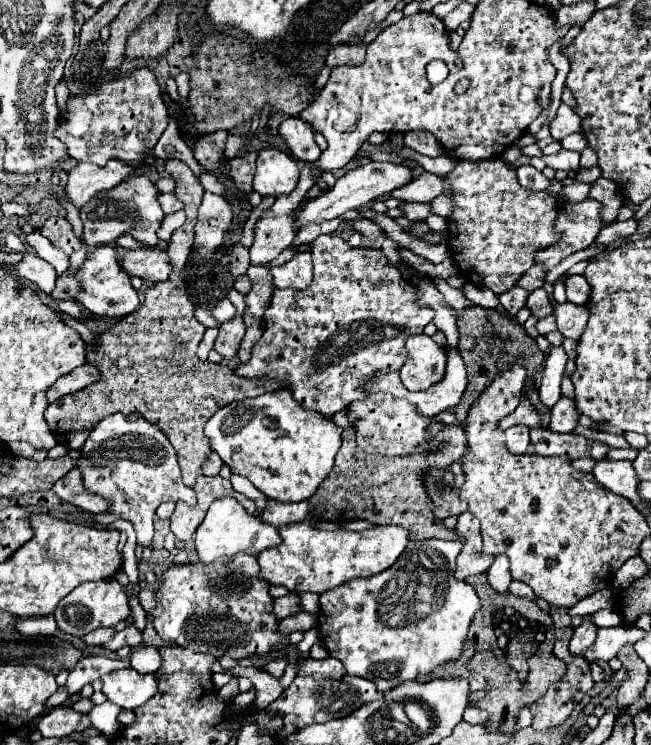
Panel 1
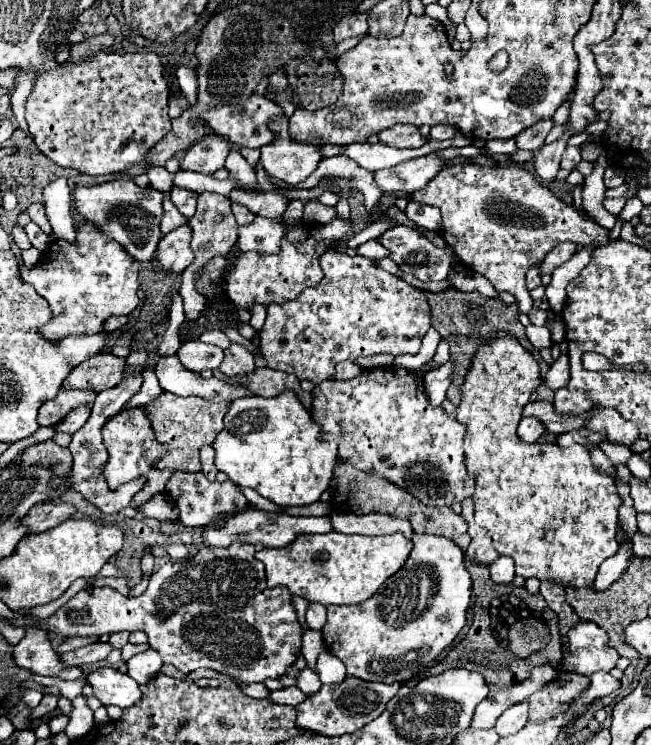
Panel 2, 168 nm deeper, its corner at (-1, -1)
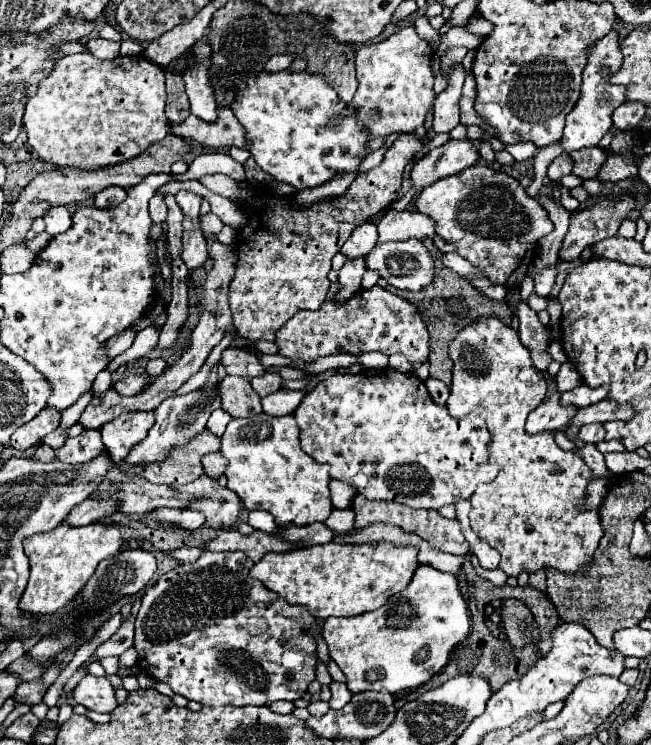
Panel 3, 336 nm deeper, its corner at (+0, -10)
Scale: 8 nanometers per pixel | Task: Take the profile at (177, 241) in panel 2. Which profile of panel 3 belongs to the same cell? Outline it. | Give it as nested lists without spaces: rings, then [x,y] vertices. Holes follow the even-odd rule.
[[[186,218],[182,224],[184,224],[184,234],[182,234],[182,254],[180,254],[180,258],[184,260],[188,270],[194,270],[208,260],[206,242],[204,242],[204,236],[200,234],[198,220]]]

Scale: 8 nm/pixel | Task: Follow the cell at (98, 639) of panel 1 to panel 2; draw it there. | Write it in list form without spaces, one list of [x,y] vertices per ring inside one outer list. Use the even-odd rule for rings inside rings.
[[[67,637],[67,639],[57,647],[57,653],[63,655],[63,653],[67,653],[67,651],[75,651],[75,649],[79,649],[79,647],[83,647],[83,645],[93,643],[93,641],[95,641],[93,637]]]

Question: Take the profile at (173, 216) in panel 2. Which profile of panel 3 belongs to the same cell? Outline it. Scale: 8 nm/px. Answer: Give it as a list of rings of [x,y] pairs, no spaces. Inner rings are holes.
[[[156,194],[150,202],[150,218],[152,218],[152,224],[166,222],[166,206],[164,206],[164,200],[160,198],[160,194]]]

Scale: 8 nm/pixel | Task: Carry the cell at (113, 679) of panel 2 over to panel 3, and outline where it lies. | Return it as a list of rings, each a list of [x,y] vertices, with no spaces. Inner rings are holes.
[[[84,676],[80,684],[74,688],[74,700],[88,710],[94,712],[114,712],[118,702],[116,702],[116,690],[106,678],[96,678],[96,676]]]

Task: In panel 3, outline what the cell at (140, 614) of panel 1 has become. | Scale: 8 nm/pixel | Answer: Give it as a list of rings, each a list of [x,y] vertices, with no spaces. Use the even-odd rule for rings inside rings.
[[[132,646],[132,648],[128,648],[126,652],[120,654],[120,668],[124,668],[124,670],[120,670],[120,674],[124,676],[126,670],[128,670],[130,666],[134,666],[136,662],[138,662],[138,652],[136,652],[136,648]]]

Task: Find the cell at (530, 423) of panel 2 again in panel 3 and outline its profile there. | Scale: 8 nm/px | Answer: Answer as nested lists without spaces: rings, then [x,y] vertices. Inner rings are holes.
[[[556,392],[552,398],[542,402],[538,408],[534,408],[526,420],[526,432],[528,434],[542,434],[542,432],[554,432],[568,424],[568,418],[576,414],[576,408],[572,406],[560,406],[560,392]]]

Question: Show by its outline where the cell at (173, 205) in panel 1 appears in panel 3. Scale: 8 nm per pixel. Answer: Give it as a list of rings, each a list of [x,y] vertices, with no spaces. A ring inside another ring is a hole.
[[[180,190],[178,194],[176,194],[176,202],[178,202],[178,206],[182,208],[182,212],[184,212],[184,216],[190,216],[190,218],[198,218],[200,216],[200,196],[198,194],[194,194],[194,192],[188,192],[188,190]]]

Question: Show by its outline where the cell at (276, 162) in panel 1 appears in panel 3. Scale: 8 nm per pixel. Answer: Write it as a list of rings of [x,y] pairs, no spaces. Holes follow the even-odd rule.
[[[306,70],[262,72],[258,78],[248,80],[248,86],[236,96],[230,108],[246,128],[246,138],[252,142],[248,150],[258,166],[294,190],[314,188],[340,172],[360,168],[366,146],[364,128],[322,76],[312,76]],[[334,114],[344,114],[344,122],[336,128],[326,128],[328,118]]]

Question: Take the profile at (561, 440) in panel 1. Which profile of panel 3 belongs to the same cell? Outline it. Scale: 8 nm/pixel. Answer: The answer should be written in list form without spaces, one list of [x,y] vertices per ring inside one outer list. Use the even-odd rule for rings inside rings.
[[[592,424],[592,426],[584,426],[584,428],[580,428],[580,432],[576,434],[576,438],[578,440],[582,440],[582,442],[592,442],[592,444],[598,444],[598,442],[602,442],[604,440],[604,428],[602,428],[602,424]]]

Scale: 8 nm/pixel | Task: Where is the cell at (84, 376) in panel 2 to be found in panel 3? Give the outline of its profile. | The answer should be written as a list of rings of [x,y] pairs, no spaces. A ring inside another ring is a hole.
[[[130,376],[130,378],[118,380],[118,382],[114,384],[114,390],[116,390],[120,396],[138,394],[138,392],[144,388],[144,378],[146,378],[146,376]]]

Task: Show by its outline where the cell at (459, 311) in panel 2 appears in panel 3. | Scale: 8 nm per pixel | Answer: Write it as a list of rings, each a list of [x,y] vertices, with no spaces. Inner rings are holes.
[[[450,268],[438,270],[432,286],[426,286],[420,292],[404,292],[404,290],[396,290],[396,288],[388,288],[388,290],[392,290],[394,294],[406,298],[408,302],[412,302],[420,308],[420,314],[428,326],[428,332],[430,332],[430,346],[432,346],[432,352],[428,358],[430,360],[430,376],[442,380],[446,386],[450,386],[452,368],[454,368],[454,362],[448,354],[448,344],[456,338],[456,334],[460,330],[478,322],[480,318],[488,318],[488,316],[496,316],[498,320],[502,320],[508,326],[512,322],[512,312],[508,310],[506,304],[486,298],[484,294],[480,294],[474,286],[470,286],[466,280],[462,280],[462,276],[458,276]]]

